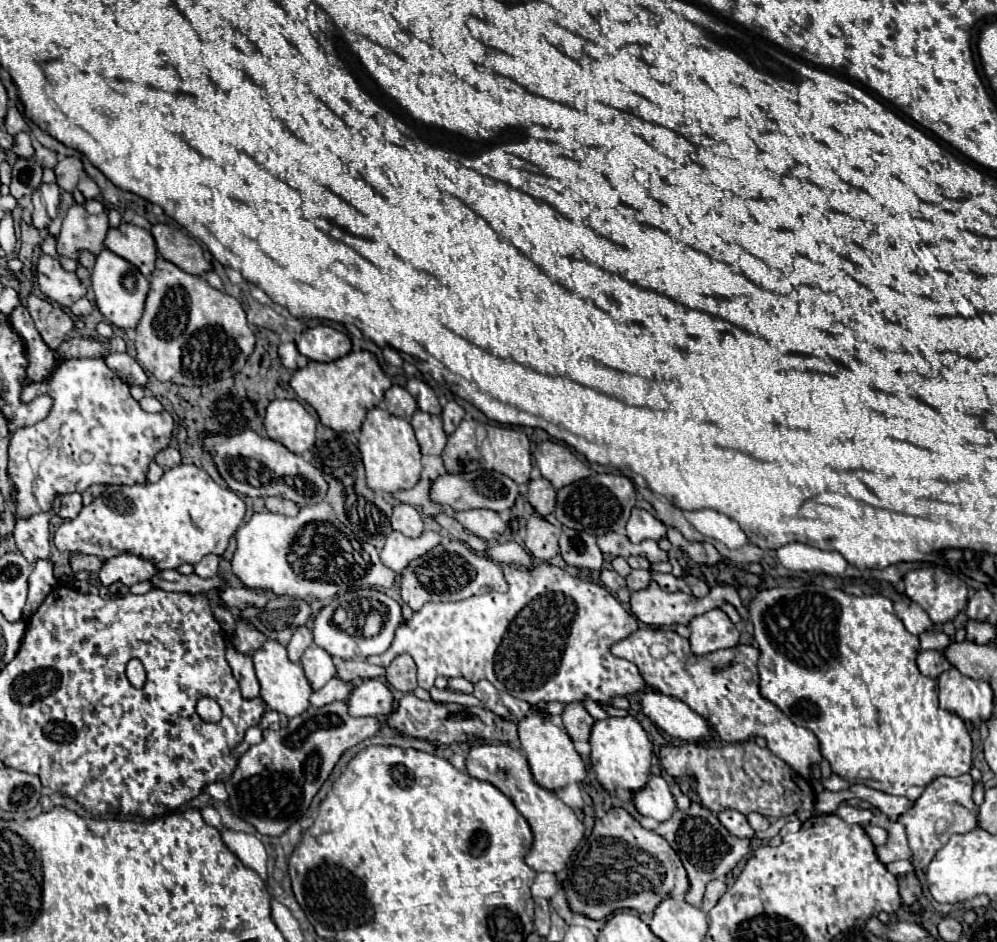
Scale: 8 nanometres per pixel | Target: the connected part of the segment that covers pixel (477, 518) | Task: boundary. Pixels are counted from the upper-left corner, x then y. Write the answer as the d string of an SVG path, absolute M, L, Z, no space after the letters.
M466 510L452 514L468 532L484 538L486 542L500 540L508 532L506 520L494 510Z

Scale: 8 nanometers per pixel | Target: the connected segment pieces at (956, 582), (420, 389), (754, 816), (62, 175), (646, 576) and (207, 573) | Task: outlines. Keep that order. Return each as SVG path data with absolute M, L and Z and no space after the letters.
M926 566L910 570L904 576L906 596L920 604L934 624L954 620L966 606L968 586L953 573L944 572L940 566Z
M410 378L408 384L406 384L406 390L416 398L418 408L420 408L422 412L436 414L436 416L442 412L440 402L438 402L434 390L432 390L426 382L422 382L422 380L418 380L418 378Z
M752 812L752 814L748 814L748 822L750 822L750 826L752 826L756 832L760 832L760 830L766 830L766 828L770 826L770 820L768 820L766 816L758 814L758 812Z
M70 156L70 158L64 158L58 162L58 166L54 168L56 172L56 178L58 178L58 186L72 192L80 180L80 174L82 174L82 160L76 158L76 156Z
M632 570L626 578L626 584L630 590L642 590L642 588L648 588L652 576L648 570Z
M210 554L210 556L204 556L196 566L194 566L194 572L202 578L210 578L210 576L216 576L216 570L218 570L218 562L220 558Z

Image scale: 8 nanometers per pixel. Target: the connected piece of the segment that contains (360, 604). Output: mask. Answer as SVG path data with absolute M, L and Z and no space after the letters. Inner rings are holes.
M362 588L356 592L346 592L344 596L332 600L328 606L324 606L318 616L314 618L314 644L324 648L330 656L334 658L342 658L342 660L352 660L356 656L360 658L368 658L372 654L382 654L390 648L390 642L394 638L394 630L402 624L402 612L400 612L400 604L396 600L392 600L390 596L386 596L384 592L378 592L374 588ZM372 610L380 610L384 624L380 634L366 638L362 636L362 626L366 620L366 614Z

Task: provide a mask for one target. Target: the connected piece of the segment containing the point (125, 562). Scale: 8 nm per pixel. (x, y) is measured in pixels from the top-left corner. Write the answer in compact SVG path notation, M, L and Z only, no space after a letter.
M120 554L120 556L108 558L102 562L98 578L100 578L102 586L106 586L106 588L114 582L132 586L140 580L150 580L156 572L158 572L158 568L144 558L134 556L134 554Z

